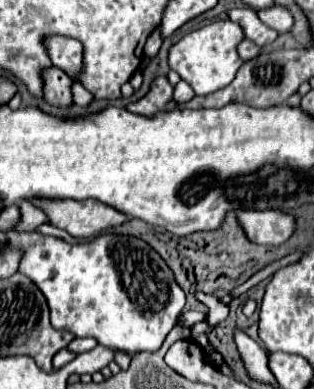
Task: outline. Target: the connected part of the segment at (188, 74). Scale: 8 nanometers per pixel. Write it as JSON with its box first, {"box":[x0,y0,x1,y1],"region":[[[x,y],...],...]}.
{"box":[168,21,244,95],"region":[[[214,21],[202,29],[196,29],[184,35],[176,45],[172,45],[168,55],[168,65],[176,71],[182,81],[186,81],[196,95],[208,95],[218,89],[224,89],[242,67],[242,59],[238,57],[238,43],[244,39],[244,31],[234,21]]]}

